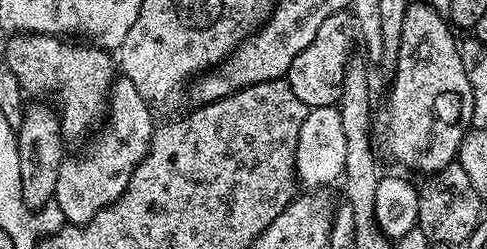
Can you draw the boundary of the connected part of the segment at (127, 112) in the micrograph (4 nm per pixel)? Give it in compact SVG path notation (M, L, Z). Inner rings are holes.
M121 75L113 79L102 127L87 141L89 144L85 152L77 156L65 155L58 170L54 204L68 224L88 224L90 218L98 214L98 210L110 206L124 193L134 170L150 150L154 131L151 111L153 109L148 101L142 98L142 94L138 94L130 78Z

